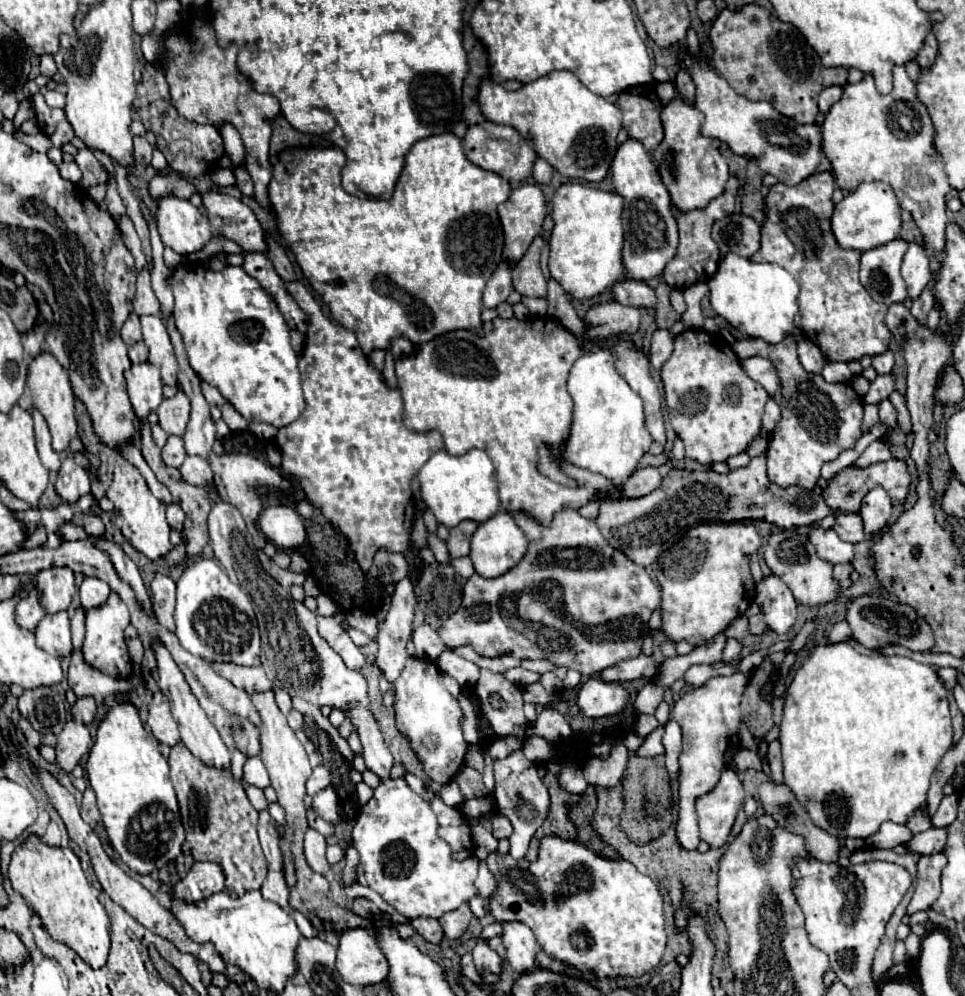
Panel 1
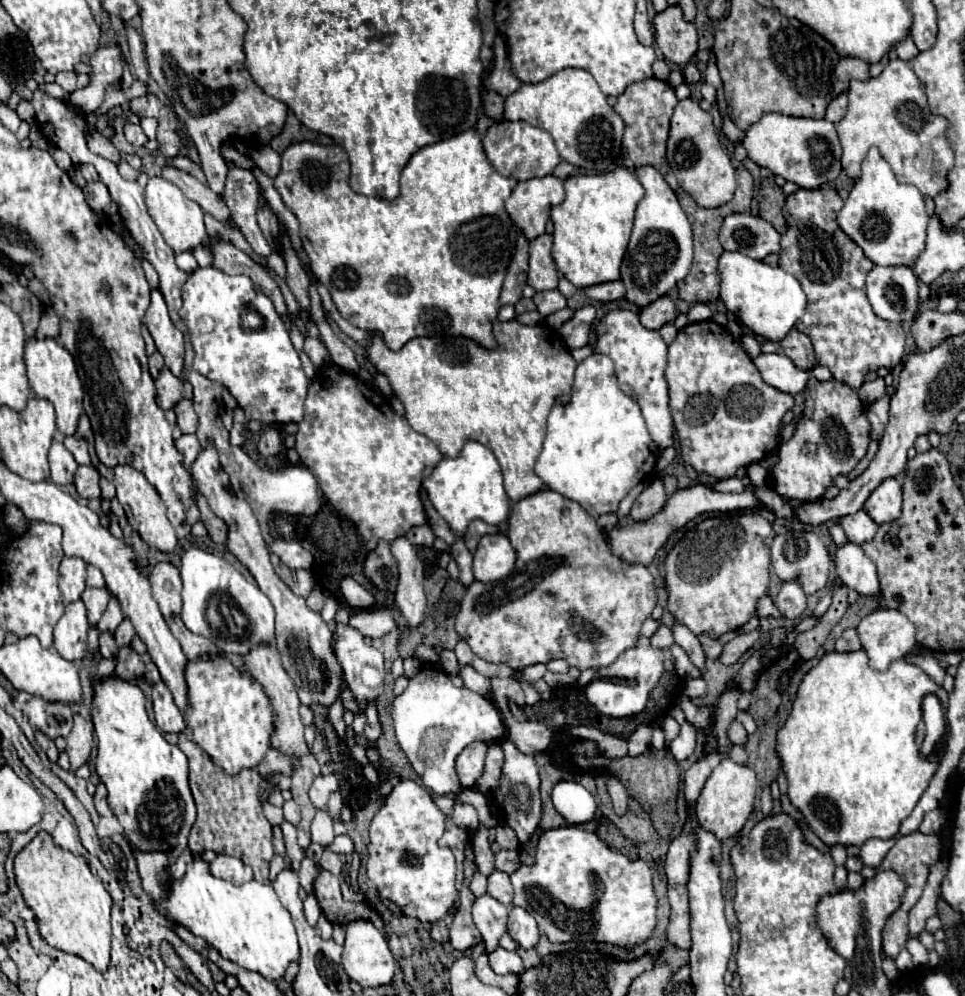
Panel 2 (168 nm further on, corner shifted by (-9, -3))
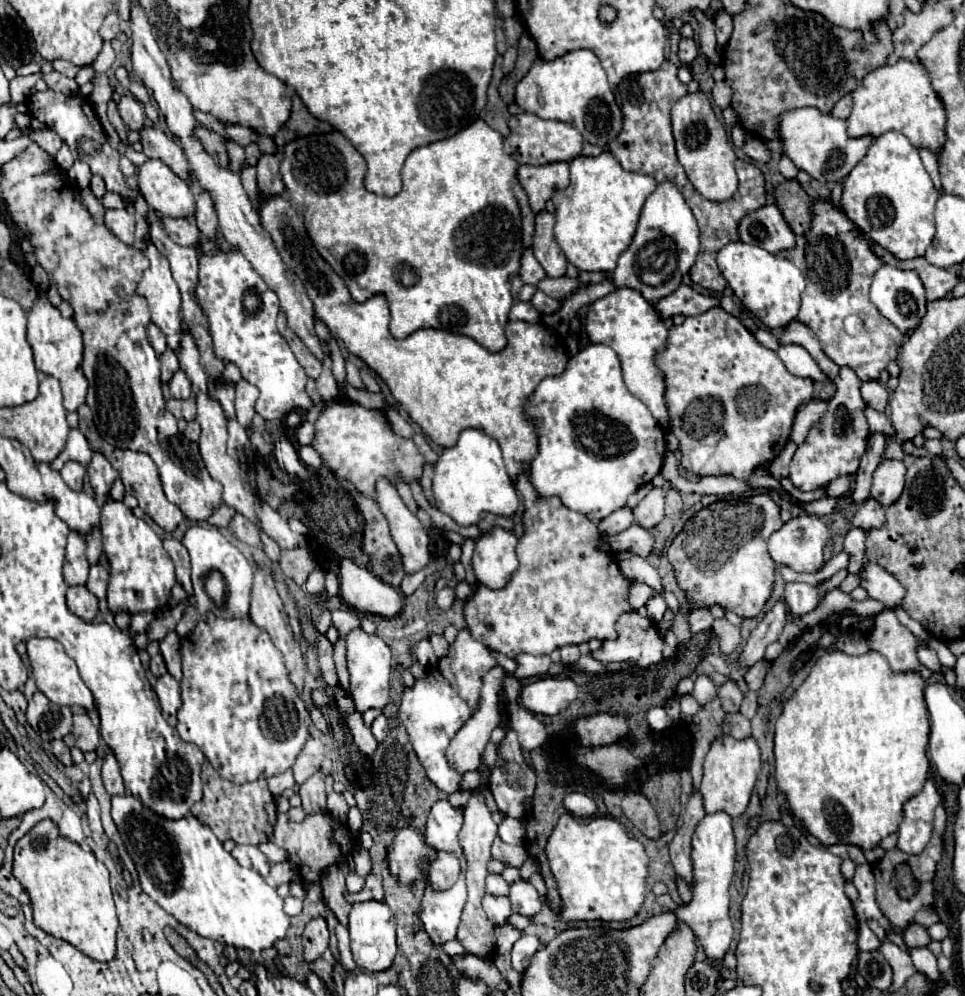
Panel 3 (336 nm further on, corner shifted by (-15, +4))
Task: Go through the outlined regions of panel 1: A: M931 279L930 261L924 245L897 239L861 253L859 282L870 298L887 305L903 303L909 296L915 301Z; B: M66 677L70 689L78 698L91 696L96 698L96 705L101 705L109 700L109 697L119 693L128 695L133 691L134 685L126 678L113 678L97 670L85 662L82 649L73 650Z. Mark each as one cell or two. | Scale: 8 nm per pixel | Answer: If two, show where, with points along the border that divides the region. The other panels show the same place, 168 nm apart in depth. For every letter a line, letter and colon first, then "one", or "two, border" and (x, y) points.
A: two, border (908, 243), (905, 247), (899, 270), (908, 295)
B: one

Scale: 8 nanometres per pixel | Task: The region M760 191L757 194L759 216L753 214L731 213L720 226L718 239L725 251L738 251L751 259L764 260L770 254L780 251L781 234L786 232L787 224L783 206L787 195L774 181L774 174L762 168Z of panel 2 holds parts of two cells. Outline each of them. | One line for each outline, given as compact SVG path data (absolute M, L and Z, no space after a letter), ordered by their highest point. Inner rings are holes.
M762 168L760 191L757 194L759 216L769 221L780 234L786 232L787 224L783 215L783 206L787 195L774 181L774 174Z
M731 213L722 222L718 239L725 251L738 251L751 259L764 260L780 251L781 234L760 216Z

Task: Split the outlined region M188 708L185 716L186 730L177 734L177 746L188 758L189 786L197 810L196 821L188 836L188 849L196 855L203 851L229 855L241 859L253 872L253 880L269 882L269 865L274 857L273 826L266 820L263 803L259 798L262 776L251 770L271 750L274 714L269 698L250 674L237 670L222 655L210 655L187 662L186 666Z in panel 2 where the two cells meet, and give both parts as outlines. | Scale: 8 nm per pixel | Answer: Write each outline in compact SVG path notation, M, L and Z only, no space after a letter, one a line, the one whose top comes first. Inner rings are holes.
M222 655L188 660L185 675L188 708L183 733L230 776L254 768L273 748L270 736L273 736L274 714L264 688Z
M177 734L177 746L188 758L189 786L197 810L196 821L188 836L188 849L196 855L203 851L229 855L241 859L253 872L253 880L269 882L269 865L274 857L273 826L266 820L263 803L259 798L262 776L242 769L235 776L223 772L198 744L186 735Z

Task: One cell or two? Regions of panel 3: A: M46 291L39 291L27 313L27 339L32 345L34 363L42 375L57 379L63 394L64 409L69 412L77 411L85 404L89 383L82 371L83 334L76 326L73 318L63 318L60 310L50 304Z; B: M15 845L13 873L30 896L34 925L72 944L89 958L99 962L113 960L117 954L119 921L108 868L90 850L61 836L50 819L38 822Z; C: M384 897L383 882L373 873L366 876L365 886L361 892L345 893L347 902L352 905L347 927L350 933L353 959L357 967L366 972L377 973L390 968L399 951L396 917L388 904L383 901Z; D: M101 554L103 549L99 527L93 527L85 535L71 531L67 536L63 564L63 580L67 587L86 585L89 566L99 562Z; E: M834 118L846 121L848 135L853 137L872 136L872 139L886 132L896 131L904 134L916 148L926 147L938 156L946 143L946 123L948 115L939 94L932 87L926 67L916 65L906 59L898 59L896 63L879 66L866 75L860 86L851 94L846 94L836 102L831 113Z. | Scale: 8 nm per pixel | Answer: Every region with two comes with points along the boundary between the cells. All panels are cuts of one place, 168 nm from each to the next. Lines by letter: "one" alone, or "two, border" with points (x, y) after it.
A: one
B: one
C: two, border (382, 901), (363, 900), (354, 901), (351, 904)
D: two, border (85, 535), (85, 556), (91, 564)
E: two, border (851, 95), (852, 107), (847, 118), (844, 120)

